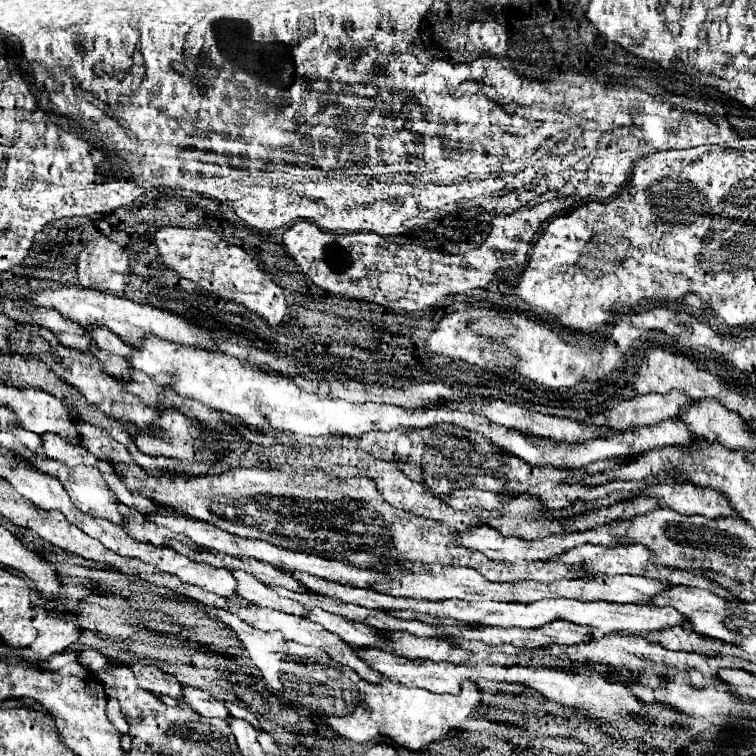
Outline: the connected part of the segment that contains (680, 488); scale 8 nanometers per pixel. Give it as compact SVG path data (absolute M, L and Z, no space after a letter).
M659 483L643 489L643 493L655 497L661 507L669 507L681 515L703 515L709 519L717 515L737 515L725 495L709 487L697 487L691 483Z

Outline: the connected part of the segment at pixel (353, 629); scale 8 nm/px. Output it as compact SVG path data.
M309 607L305 609L305 617L323 625L327 631L339 635L345 643L349 645L365 645L365 647L383 647L383 637L371 629L371 627L365 627L361 623L355 623L355 621L349 621L345 617L337 617L337 615L331 615L331 613L325 613L323 609L319 607Z

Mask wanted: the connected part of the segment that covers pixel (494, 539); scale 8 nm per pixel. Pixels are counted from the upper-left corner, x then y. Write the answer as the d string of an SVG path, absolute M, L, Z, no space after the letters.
M479 525L479 527L471 527L469 531L461 531L457 535L457 545L459 547L469 547L469 549L479 549L483 555L487 555L489 559L499 559L499 561L507 561L507 563L517 563L517 561L545 561L545 559L558 558L561 553L579 547L583 543L593 543L593 545L605 545L605 547L615 547L615 537L611 537L607 533L607 525L599 525L591 531L573 531L573 533L557 533L557 535L547 535L543 539L523 540L517 537L503 537L501 533L497 533L495 529L489 529L487 525Z

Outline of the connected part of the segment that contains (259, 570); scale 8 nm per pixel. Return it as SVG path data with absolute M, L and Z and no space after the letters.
M248 559L248 571L256 579L267 585L280 586L300 593L311 593L293 577L279 571L269 563Z

